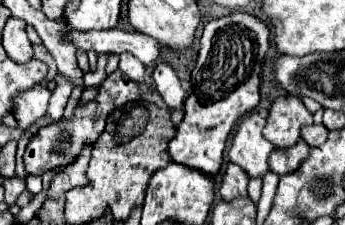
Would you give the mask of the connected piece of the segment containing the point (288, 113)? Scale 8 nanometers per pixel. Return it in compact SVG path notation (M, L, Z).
M280 96L272 102L264 138L276 148L290 148L300 140L300 128L312 124L312 112L296 96Z

